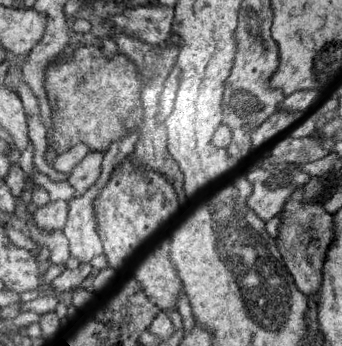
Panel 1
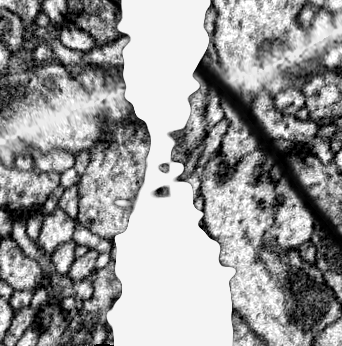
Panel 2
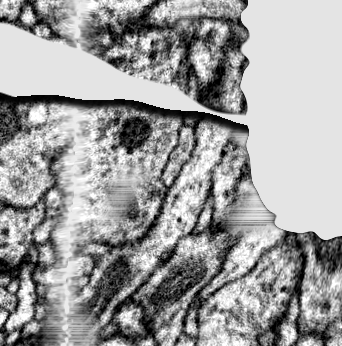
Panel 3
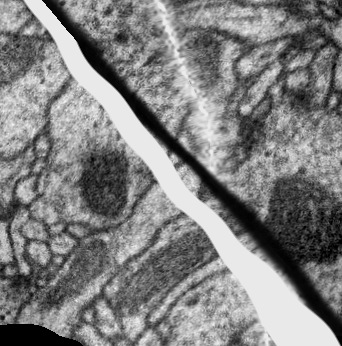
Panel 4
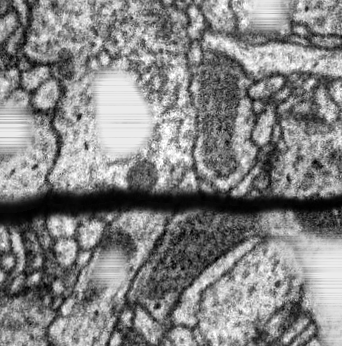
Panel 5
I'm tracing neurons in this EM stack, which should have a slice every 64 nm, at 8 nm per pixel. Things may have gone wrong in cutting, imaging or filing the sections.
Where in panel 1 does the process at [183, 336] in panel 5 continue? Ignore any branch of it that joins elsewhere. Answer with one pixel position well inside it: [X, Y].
[163, 327]

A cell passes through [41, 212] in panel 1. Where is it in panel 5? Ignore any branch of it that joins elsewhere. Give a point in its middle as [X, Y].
[57, 224]

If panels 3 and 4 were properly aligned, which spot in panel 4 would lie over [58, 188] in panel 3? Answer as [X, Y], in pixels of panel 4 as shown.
[52, 135]

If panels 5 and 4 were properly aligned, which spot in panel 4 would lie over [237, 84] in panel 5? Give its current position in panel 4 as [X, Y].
[229, 52]

